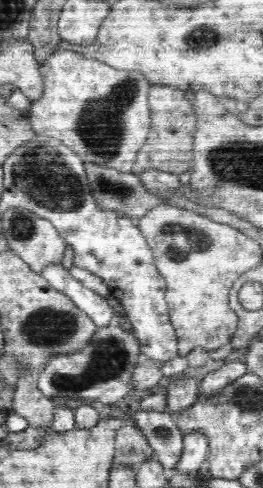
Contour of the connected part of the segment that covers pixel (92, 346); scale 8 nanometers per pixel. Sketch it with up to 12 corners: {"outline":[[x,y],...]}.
{"outline":[[98,327],[41,365],[49,399],[115,404],[142,357],[132,329]]}

